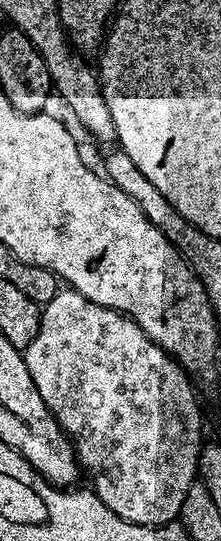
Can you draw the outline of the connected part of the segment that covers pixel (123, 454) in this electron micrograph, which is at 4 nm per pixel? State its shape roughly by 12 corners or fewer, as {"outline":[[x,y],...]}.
{"outline":[[74,288],[24,362],[92,492],[173,524],[200,405],[176,358]]}

